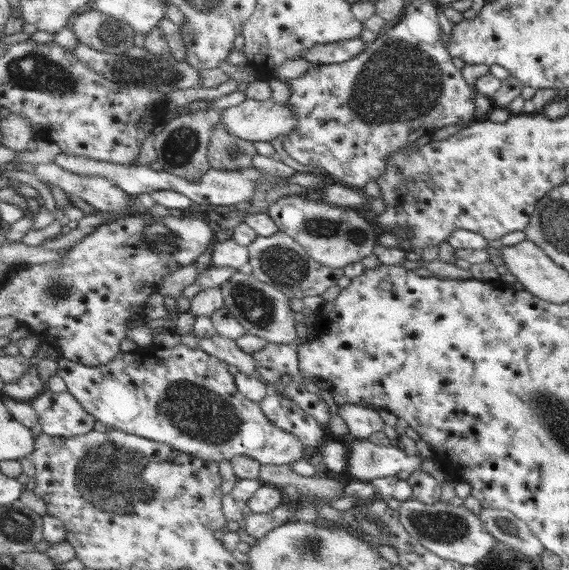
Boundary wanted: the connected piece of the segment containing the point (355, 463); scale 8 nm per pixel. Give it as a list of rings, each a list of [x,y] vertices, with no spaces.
[[[354,437],[351,440],[345,440],[343,442],[347,448],[349,448],[349,472],[356,479],[372,482],[383,477],[397,476],[399,472],[407,470],[413,474],[417,471],[421,471],[421,465],[423,464],[423,457],[417,453],[417,455],[408,456],[405,450],[402,450],[397,445],[379,445],[368,438]]]

